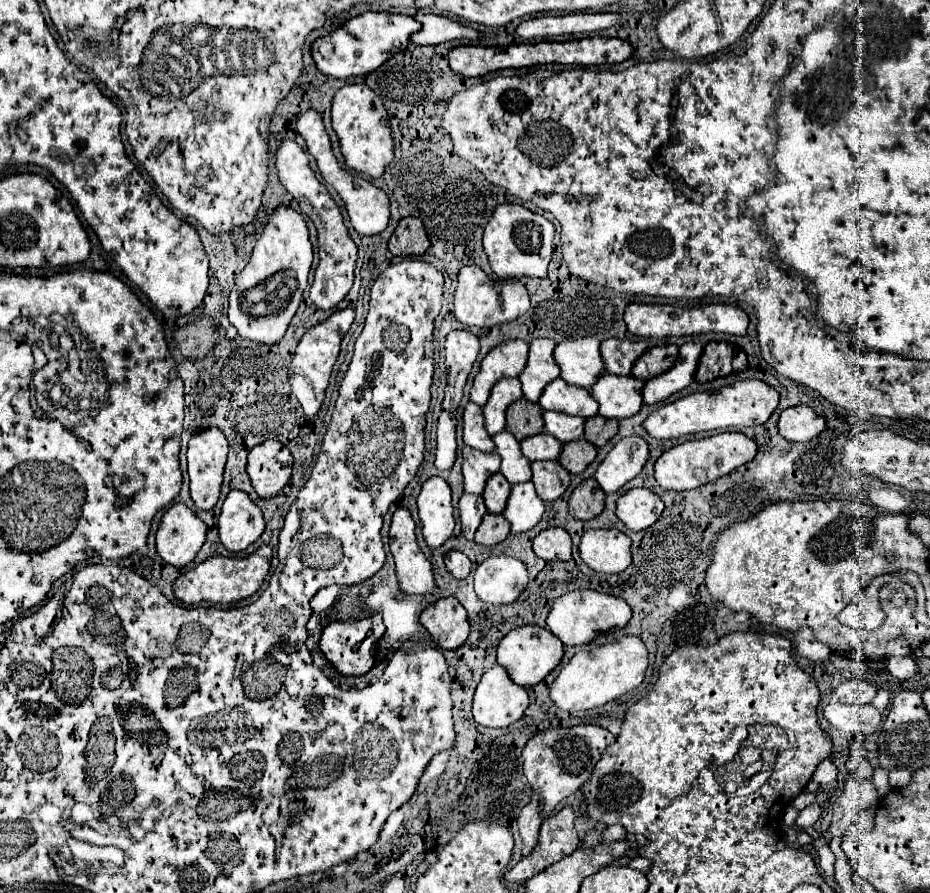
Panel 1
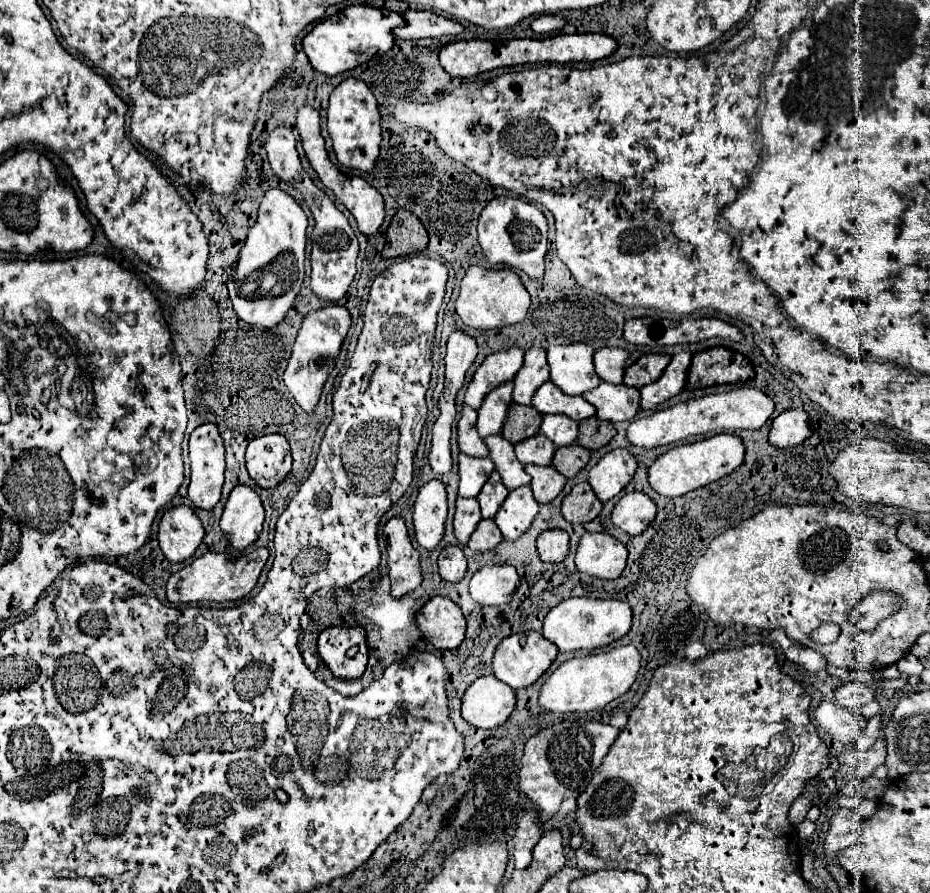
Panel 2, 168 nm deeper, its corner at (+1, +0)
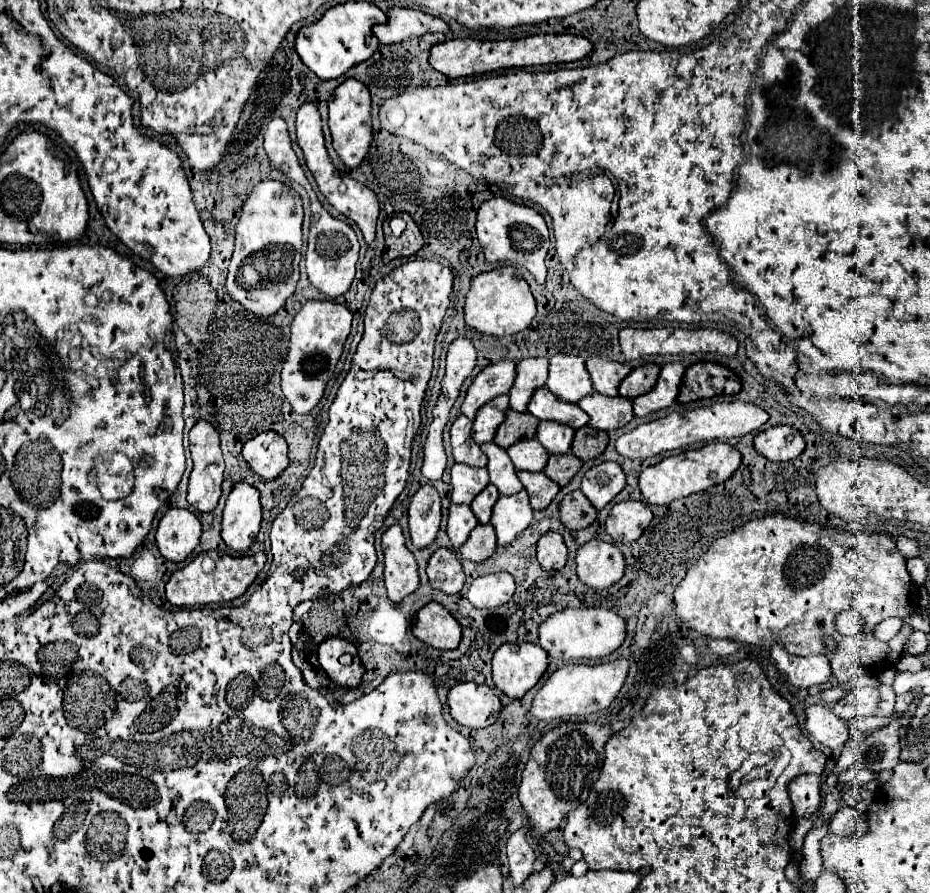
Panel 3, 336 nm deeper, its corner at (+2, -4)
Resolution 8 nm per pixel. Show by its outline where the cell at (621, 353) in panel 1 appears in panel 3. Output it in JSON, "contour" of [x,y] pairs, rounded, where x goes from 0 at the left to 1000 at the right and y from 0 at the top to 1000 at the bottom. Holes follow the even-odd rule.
{"contour":[[[632,401],[630,412],[639,428],[639,437],[649,443],[665,443],[667,428],[677,419],[677,408],[652,403],[652,401]]]}

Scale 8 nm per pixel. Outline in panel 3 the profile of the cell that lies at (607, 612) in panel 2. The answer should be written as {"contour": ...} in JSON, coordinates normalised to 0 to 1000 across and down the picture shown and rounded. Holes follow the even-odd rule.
{"contour":[[[624,681],[624,683],[602,683],[581,699],[581,723],[591,737],[622,739],[622,737],[649,737],[656,735],[673,714],[673,697],[660,683],[652,681]]]}

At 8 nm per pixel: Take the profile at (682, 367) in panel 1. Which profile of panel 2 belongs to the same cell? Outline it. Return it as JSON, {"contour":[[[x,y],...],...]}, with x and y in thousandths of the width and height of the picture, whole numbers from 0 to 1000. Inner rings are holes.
{"contour":[[[743,394],[726,396],[722,401],[719,410],[715,412],[715,417],[711,419],[711,423],[687,437],[689,439],[689,457],[698,459],[698,457],[704,457],[706,452],[713,452],[722,443],[728,443],[737,432],[741,408],[743,408]]]}

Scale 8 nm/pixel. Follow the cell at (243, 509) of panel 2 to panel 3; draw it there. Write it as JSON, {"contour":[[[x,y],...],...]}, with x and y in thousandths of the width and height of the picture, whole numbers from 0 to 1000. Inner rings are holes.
{"contour":[[[265,540],[254,542],[241,567],[239,605],[252,618],[265,618],[280,596],[280,585],[282,571],[277,549]]]}

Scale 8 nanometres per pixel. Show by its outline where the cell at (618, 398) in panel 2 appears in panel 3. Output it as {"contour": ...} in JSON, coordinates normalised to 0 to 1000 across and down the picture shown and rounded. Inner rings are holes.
{"contour":[[[639,439],[622,450],[622,455],[634,466],[634,477],[641,482],[665,482],[682,468],[680,448],[671,443],[649,443]]]}

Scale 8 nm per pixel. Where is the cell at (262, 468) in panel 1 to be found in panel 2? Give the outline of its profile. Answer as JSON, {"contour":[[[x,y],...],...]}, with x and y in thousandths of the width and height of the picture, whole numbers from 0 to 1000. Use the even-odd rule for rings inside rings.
{"contour":[[[287,486],[274,490],[266,499],[268,533],[281,546],[296,546],[313,526],[311,495],[304,486]]]}

